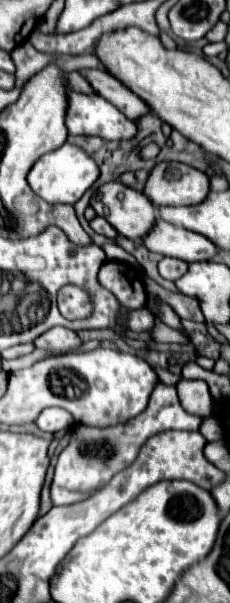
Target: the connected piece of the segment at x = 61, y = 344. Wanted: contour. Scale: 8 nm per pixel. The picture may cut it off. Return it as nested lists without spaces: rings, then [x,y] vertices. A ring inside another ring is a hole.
[[[51,328],[49,332],[41,334],[37,340],[35,340],[35,346],[41,348],[41,350],[47,350],[51,356],[61,356],[61,354],[67,354],[75,348],[79,348],[83,342],[81,338],[77,336],[77,332],[69,330],[69,328]]]

